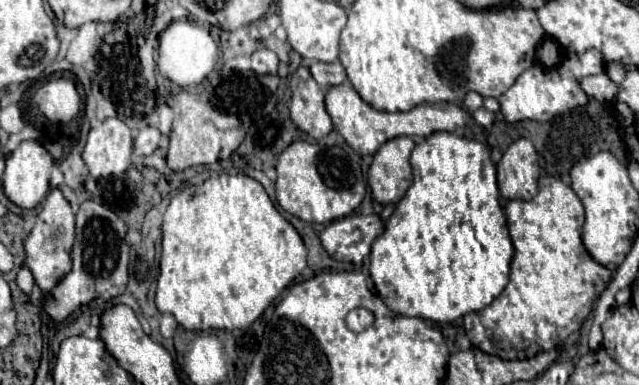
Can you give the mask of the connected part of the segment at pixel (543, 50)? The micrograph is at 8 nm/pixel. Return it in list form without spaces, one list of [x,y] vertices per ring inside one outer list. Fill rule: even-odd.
[[[545,39],[541,45],[539,45],[539,59],[545,67],[555,67],[561,63],[561,49],[559,49],[559,43],[553,43],[553,39]]]

